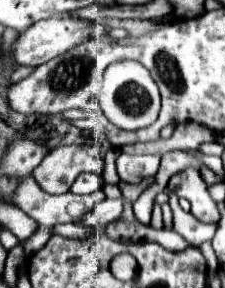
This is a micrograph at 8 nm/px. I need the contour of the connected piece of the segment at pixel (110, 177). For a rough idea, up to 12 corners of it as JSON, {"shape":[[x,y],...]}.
{"shape":[[110,147],[104,157],[103,172],[105,183],[118,184],[116,157],[118,147]]}

